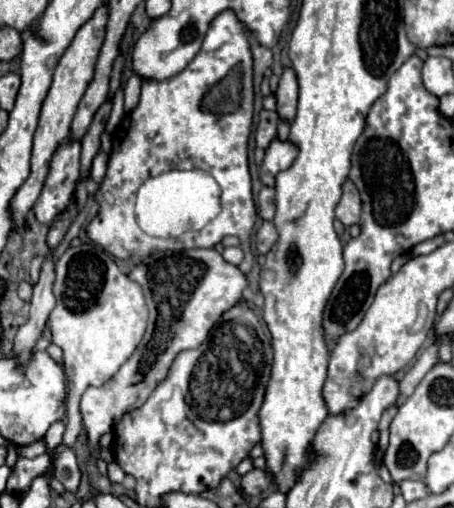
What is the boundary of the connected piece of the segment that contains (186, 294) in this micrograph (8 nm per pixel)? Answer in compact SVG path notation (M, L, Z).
M216 249L154 253L132 267L128 277L142 287L150 309L150 321L142 343L120 367L116 377L112 377L112 381L106 385L88 387L82 395L82 423L92 447L98 445L98 439L104 433L112 431L116 421L120 421L126 411L144 405L152 389L166 377L176 353L184 349L196 349L196 345L204 341L214 323L220 319L224 309L230 309L240 301L242 289L246 287L246 275L236 265L226 263Z

